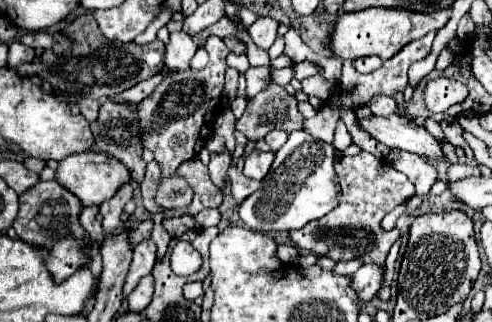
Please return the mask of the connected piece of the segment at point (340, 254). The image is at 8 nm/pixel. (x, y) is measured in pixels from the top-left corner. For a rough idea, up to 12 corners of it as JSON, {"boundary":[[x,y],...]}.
{"boundary":[[369,152],[341,156],[339,206],[293,230],[297,248],[385,264],[379,222],[415,194]]}

